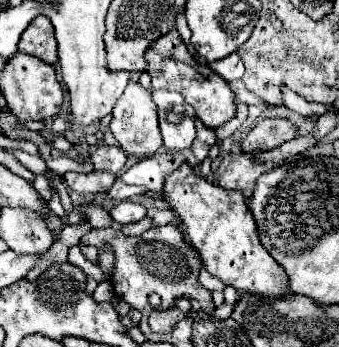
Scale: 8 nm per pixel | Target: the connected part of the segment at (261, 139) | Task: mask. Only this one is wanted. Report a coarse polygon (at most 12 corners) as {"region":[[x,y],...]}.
{"region":[[286,117],[262,119],[242,141],[248,153],[270,151],[298,135]]}

